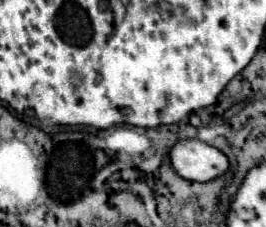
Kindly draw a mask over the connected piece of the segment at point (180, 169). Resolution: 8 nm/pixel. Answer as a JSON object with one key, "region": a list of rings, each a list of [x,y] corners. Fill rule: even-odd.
{"region":[[[199,139],[179,141],[171,149],[171,163],[181,177],[199,183],[221,177],[229,169],[227,155]]]}

